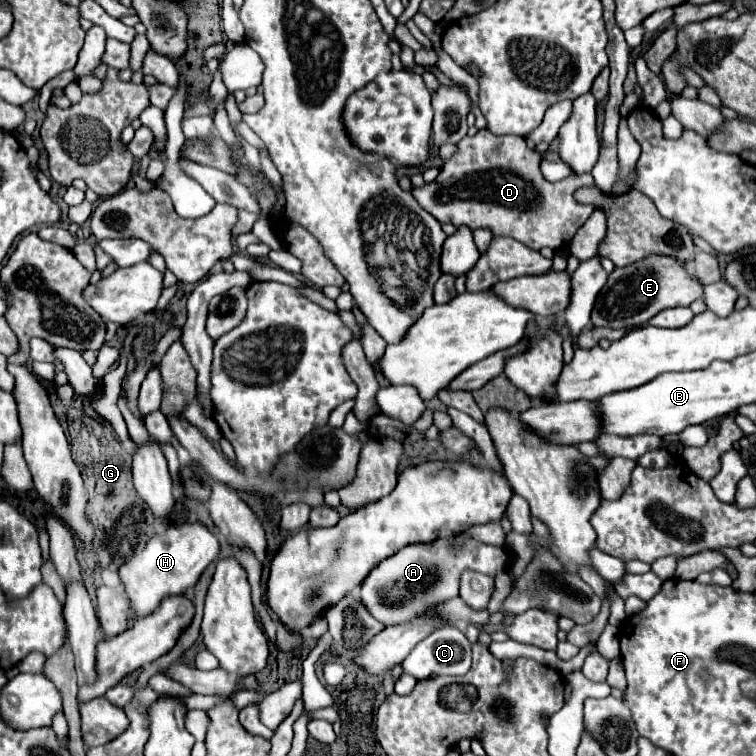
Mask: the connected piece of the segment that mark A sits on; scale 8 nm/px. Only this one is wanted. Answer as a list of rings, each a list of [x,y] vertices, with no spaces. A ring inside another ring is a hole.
[[[457,536],[433,540],[431,544],[409,544],[377,564],[367,578],[361,582],[359,596],[371,616],[385,626],[413,620],[415,616],[427,614],[431,608],[459,596],[459,574],[467,568],[473,572],[495,576],[499,570],[509,568],[509,554],[505,548],[481,544],[475,538],[457,542]]]

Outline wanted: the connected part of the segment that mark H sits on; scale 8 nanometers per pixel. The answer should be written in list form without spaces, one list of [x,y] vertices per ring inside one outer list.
[[[171,524],[167,530],[155,534],[143,552],[135,554],[131,560],[121,564],[119,578],[123,580],[131,608],[135,608],[135,620],[149,616],[163,598],[187,594],[209,566],[215,564],[219,554],[219,540],[203,524]]]

